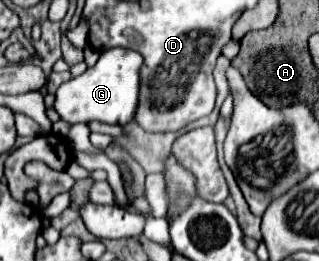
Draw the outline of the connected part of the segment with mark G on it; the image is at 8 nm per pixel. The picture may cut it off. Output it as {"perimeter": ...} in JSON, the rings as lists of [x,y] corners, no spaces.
{"perimeter":[[[112,48],[104,50],[96,62],[96,66],[88,68],[78,78],[72,78],[64,82],[54,100],[54,110],[60,114],[60,118],[68,124],[88,124],[92,120],[104,122],[104,124],[128,124],[134,118],[136,112],[136,100],[138,100],[138,88],[140,88],[140,64],[142,56],[134,50],[124,48]]]}

